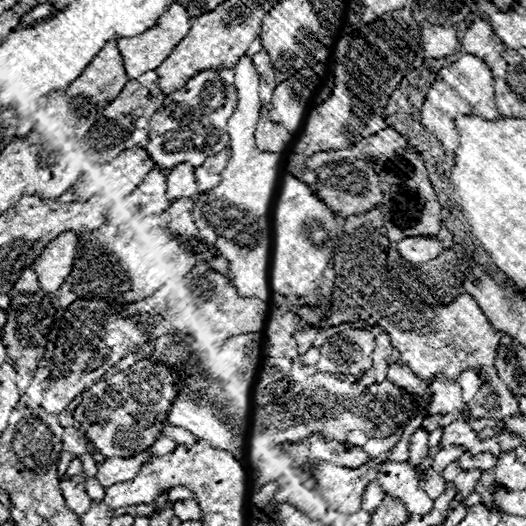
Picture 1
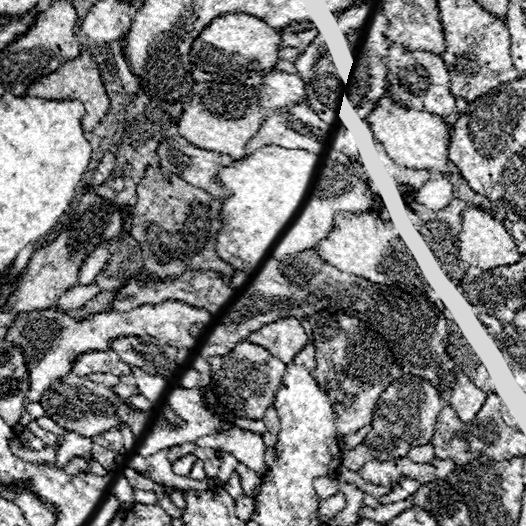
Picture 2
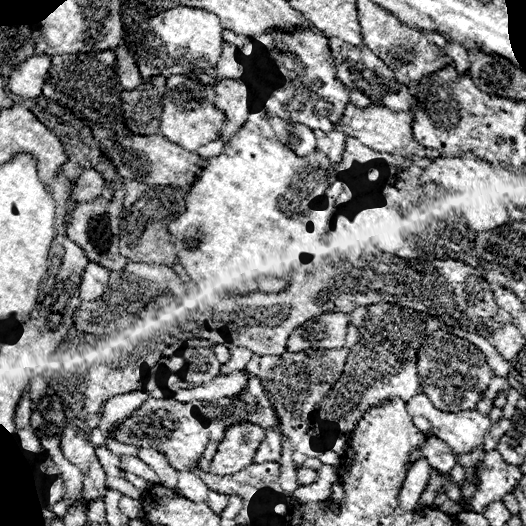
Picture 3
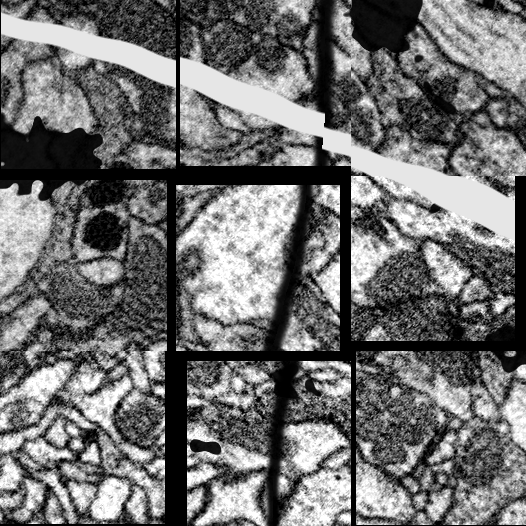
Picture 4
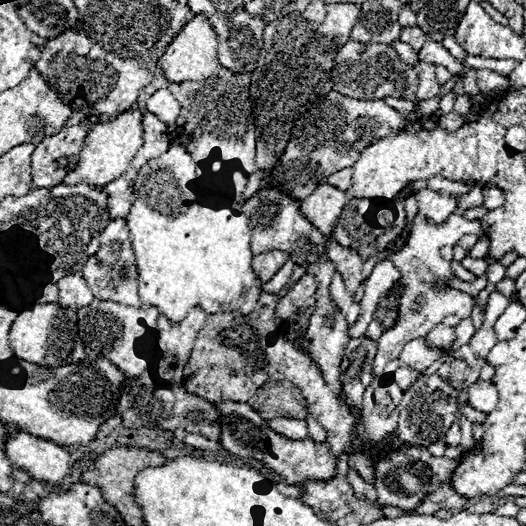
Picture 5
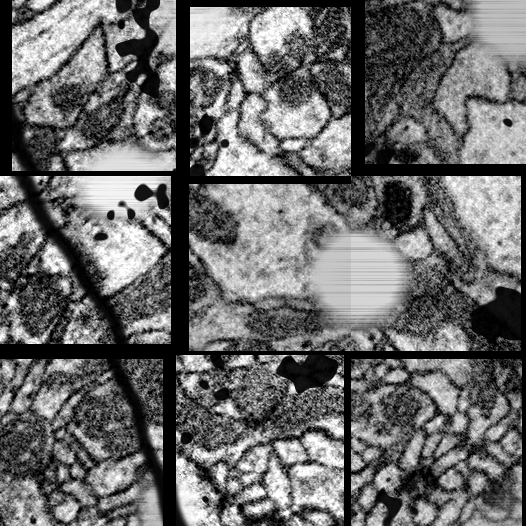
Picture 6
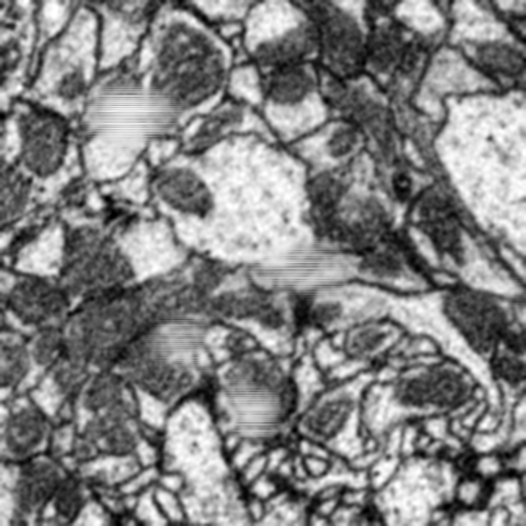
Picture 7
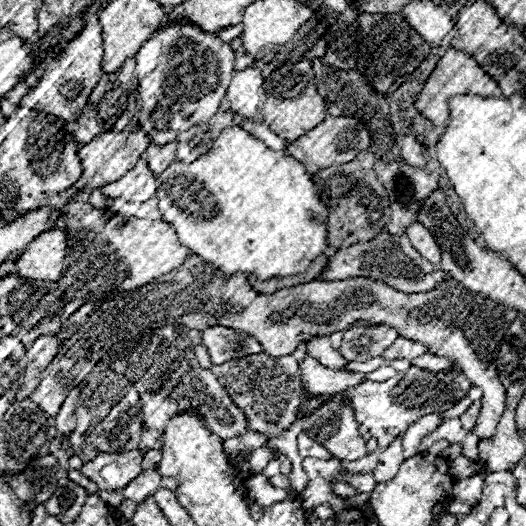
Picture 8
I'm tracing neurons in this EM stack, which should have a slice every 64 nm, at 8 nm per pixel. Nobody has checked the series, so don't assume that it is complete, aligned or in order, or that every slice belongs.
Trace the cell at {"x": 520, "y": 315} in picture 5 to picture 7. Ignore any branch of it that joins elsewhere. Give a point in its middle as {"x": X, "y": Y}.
{"x": 384, "y": 469}

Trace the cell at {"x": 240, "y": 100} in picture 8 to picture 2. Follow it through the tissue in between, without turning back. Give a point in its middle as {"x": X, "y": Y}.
{"x": 283, "y": 88}

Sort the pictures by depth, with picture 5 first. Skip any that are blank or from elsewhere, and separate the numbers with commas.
5, 2, 7, 8, 3, 6, 1, 4

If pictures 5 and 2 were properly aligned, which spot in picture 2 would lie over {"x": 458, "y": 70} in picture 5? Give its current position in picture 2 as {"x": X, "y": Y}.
{"x": 380, "y": 505}

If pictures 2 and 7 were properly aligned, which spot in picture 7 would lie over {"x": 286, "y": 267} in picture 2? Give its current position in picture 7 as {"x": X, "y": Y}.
{"x": 221, "y": 271}

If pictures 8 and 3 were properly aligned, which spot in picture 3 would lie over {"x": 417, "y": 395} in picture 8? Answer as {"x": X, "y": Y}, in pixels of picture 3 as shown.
{"x": 151, "y": 426}

